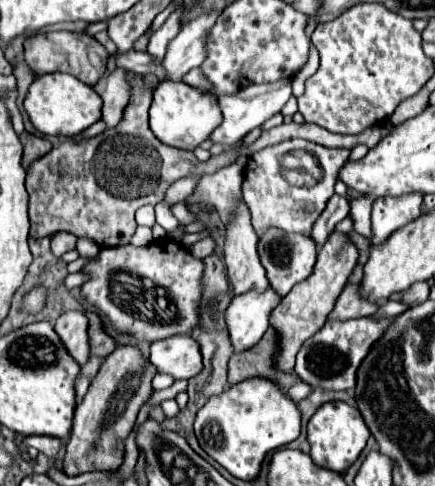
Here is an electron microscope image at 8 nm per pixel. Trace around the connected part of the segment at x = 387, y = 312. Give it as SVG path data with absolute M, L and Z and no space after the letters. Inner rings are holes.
M388 300L386 304L380 307L378 311L373 315L373 317L395 317L404 311L406 311L410 306L405 305L399 301Z

